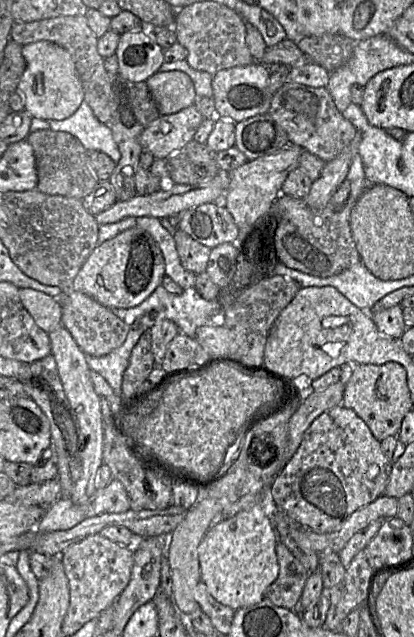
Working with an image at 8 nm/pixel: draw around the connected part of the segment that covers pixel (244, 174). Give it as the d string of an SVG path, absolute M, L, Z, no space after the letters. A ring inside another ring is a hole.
M289 144L276 153L248 160L228 172L229 186L220 203L230 212L238 228L250 228L260 217L270 211L281 194L281 187L288 174L298 168L302 150L305 149L301 146Z

